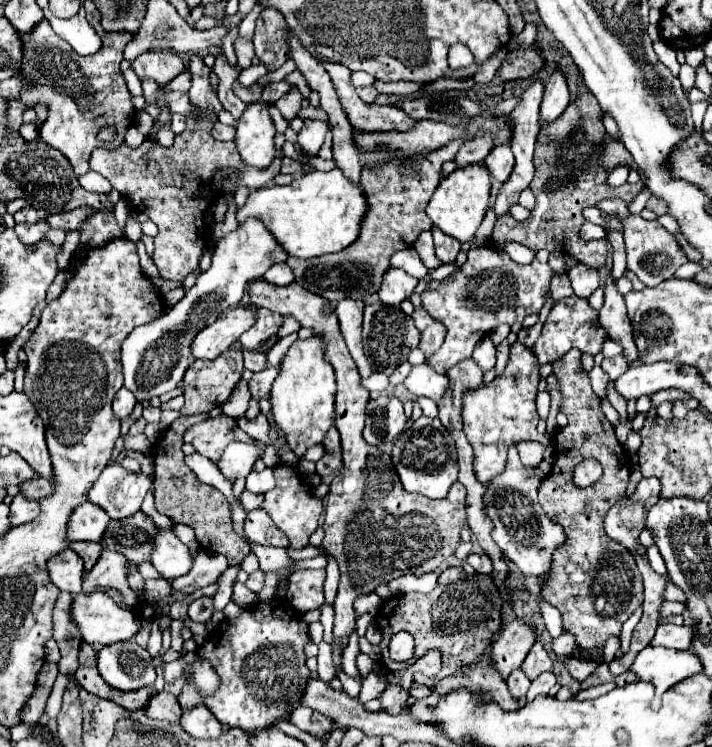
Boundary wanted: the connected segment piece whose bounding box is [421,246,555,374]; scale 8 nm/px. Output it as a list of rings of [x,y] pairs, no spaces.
[[[487,246],[469,250],[467,262],[451,280],[443,280],[439,288],[421,294],[423,308],[447,328],[443,346],[427,360],[427,364],[433,366],[435,372],[445,374],[449,366],[471,356],[475,344],[499,324],[521,322],[525,316],[537,314],[543,306],[553,274],[555,272],[547,262],[533,260],[523,266],[513,262],[507,254]]]

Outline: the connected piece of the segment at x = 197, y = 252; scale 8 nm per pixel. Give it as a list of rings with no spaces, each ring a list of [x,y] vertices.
[[[195,56],[193,60],[189,60],[189,72],[189,96],[193,98],[193,102],[197,102],[197,106],[201,106],[201,114],[197,118],[187,118],[187,130],[175,136],[175,144],[171,148],[163,148],[145,140],[135,150],[127,144],[117,150],[97,148],[93,152],[93,160],[89,160],[91,170],[107,178],[119,194],[127,194],[129,198],[133,198],[133,208],[147,214],[149,220],[159,226],[159,234],[155,236],[153,260],[161,276],[175,282],[183,282],[185,276],[199,266],[201,254],[207,246],[209,234],[205,212],[211,206],[211,200],[205,198],[205,194],[215,196],[223,188],[227,166],[241,164],[235,142],[217,142],[209,134],[213,124],[205,118],[207,112],[221,112],[223,108],[213,86],[209,84],[211,68],[201,64],[201,58]]]

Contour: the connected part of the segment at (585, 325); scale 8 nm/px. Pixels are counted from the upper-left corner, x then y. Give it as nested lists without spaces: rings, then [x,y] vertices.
[[[569,296],[569,298],[557,300],[551,308],[551,314],[549,314],[543,330],[545,332],[533,344],[533,352],[541,364],[547,364],[547,362],[561,358],[561,354],[565,354],[571,348],[577,348],[581,352],[595,356],[601,352],[603,342],[609,340],[607,332],[599,324],[599,312],[593,310],[585,298],[579,298],[579,296]]]

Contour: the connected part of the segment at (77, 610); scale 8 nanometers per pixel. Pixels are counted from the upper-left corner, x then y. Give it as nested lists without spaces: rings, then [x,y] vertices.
[[[79,594],[73,602],[73,622],[81,630],[81,638],[87,644],[105,646],[109,642],[131,640],[143,626],[143,618],[137,612],[123,610],[107,594]]]

